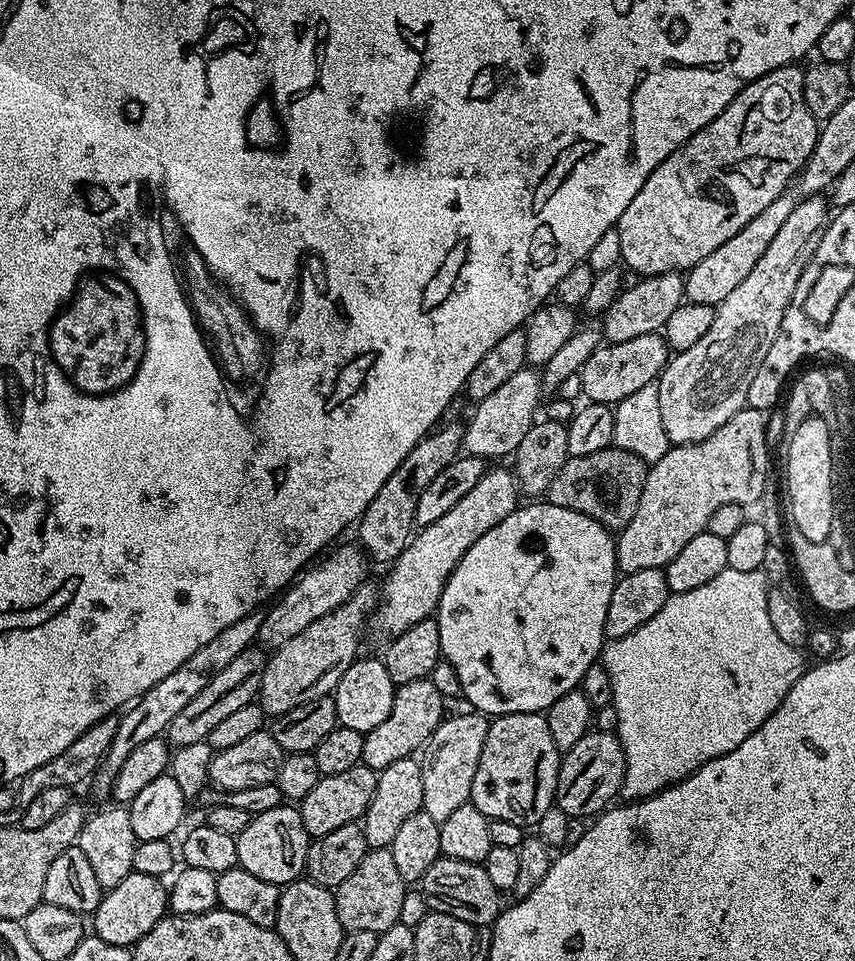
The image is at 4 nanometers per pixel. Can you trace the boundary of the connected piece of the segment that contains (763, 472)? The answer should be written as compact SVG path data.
M745 406L730 418L730 422L718 426L710 438L702 438L693 444L677 444L669 447L668 452L658 462L653 463L646 474L646 482L642 486L642 498L638 498L638 510L634 510L634 518L627 528L615 537L616 567L621 573L634 570L664 569L694 538L694 534L706 531L710 522L710 514L718 510L718 506L738 504L755 505L763 494L766 476L770 473L768 466L768 419L762 410Z

